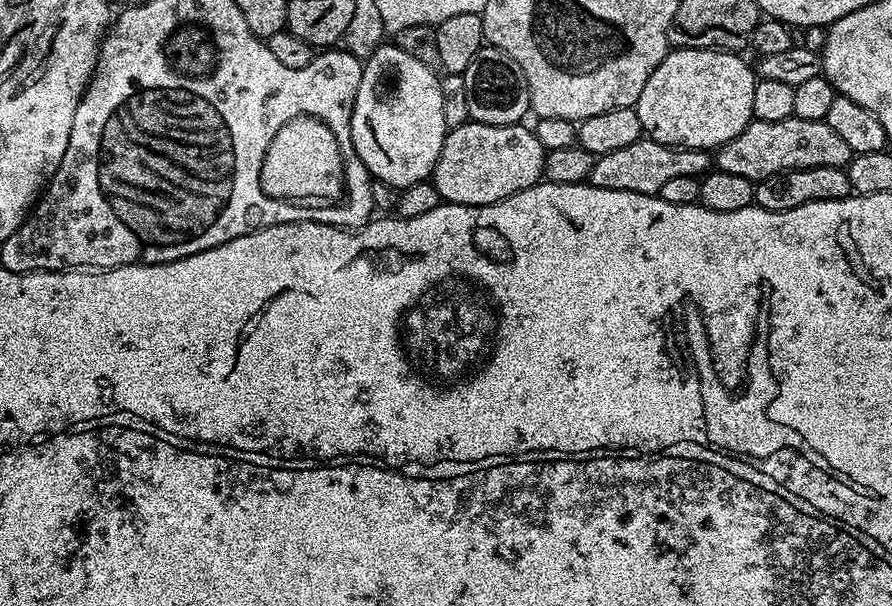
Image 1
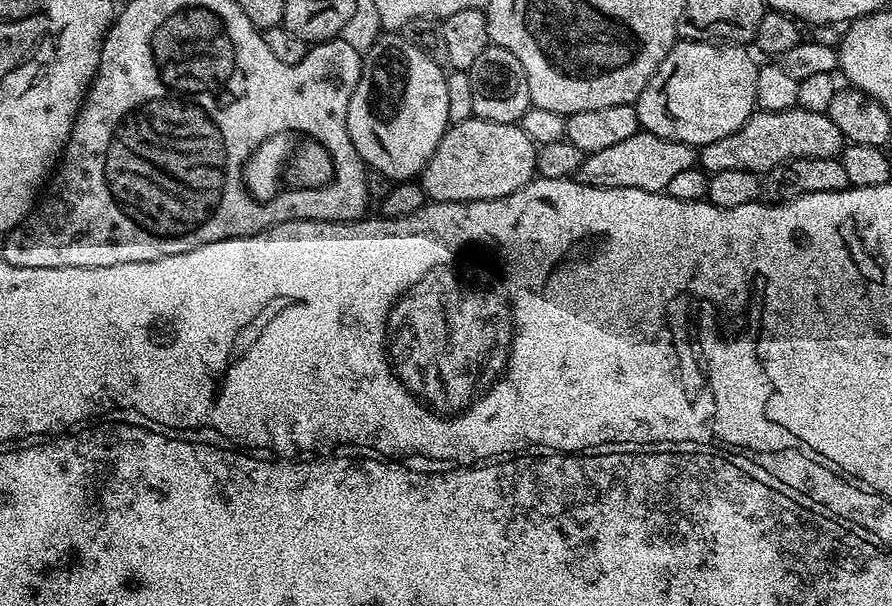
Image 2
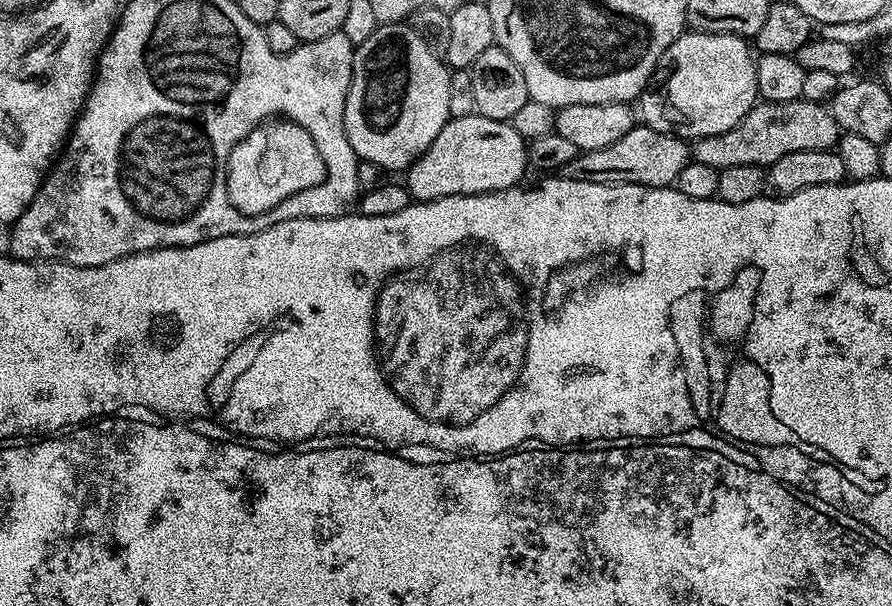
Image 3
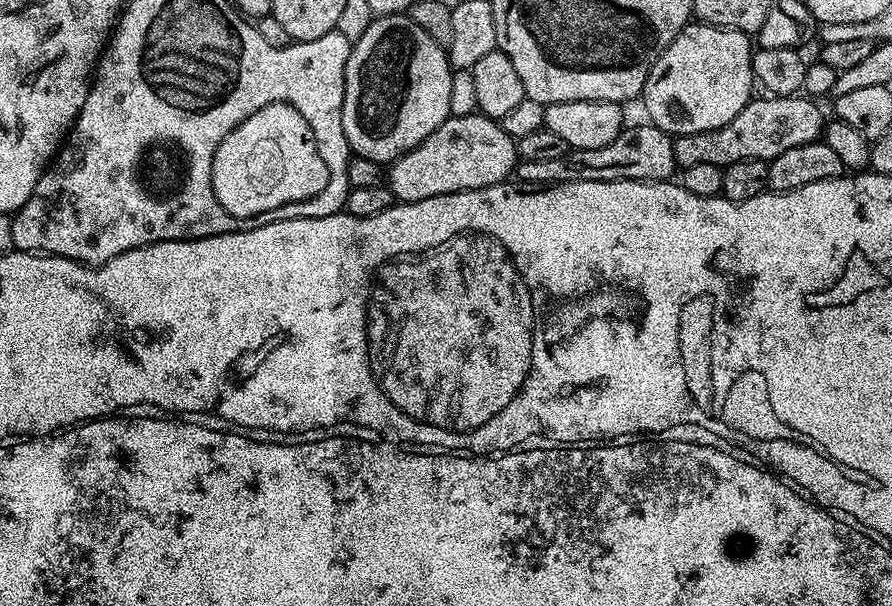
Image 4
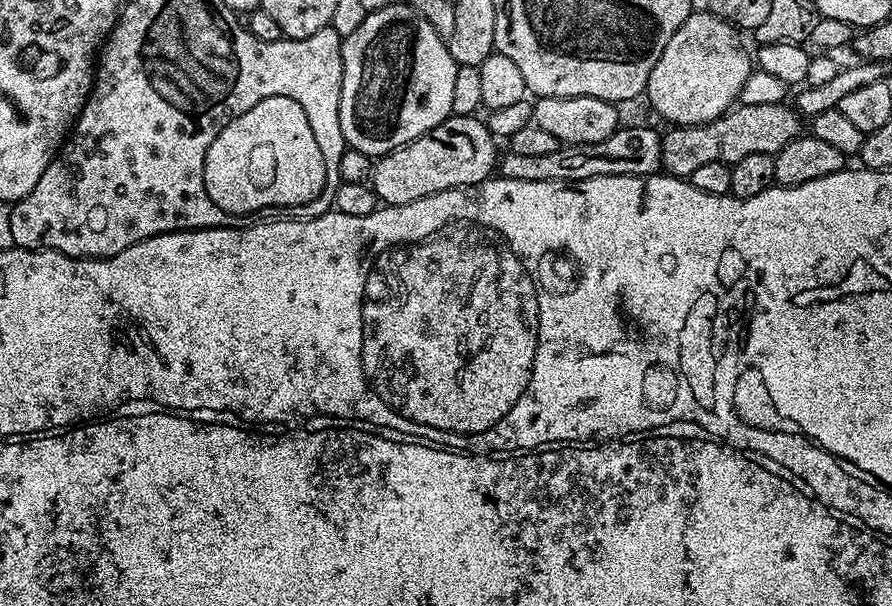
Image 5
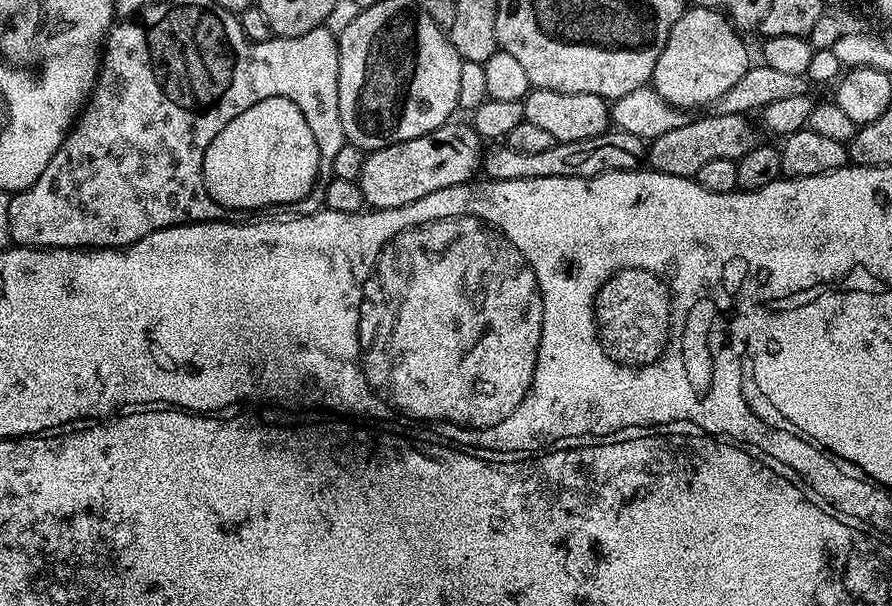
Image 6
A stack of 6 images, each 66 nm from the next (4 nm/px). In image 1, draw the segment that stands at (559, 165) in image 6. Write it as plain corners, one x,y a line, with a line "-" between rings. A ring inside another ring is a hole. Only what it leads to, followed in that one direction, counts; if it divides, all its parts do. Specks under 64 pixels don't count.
641,138
638,142
630,142
630,146
622,146
622,150
610,150
610,154
596,157
587,183
595,188
626,190
655,196
670,178
700,178
709,168
710,156
703,148
672,148
669,144
659,144
656,140

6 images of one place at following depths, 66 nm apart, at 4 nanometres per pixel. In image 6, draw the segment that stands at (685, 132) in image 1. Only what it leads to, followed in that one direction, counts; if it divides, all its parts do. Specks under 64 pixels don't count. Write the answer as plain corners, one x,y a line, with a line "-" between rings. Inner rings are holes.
689,7
678,22
674,22
666,46
662,46
662,54
658,54
651,87
675,108
707,109
749,70
748,48
739,35
743,36
723,11

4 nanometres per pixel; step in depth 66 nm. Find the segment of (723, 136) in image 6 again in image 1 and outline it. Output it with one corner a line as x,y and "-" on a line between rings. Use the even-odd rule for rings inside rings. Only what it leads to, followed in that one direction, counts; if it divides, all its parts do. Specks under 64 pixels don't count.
797,116
786,118
782,122
762,122
753,118
750,123
730,142
720,145
714,152
714,164
721,172
742,174
742,178
759,182
779,172
789,172
799,168
814,166
834,166
847,169
854,153
850,145
830,130
823,120
803,120

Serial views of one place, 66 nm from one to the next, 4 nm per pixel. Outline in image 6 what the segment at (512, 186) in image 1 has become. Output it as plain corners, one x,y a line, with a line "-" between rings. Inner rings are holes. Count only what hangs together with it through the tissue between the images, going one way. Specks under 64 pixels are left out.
449,122
406,142
371,149
365,155
358,181
364,204
372,210
397,208
418,202
418,198
426,198
426,194
434,194
434,190
469,183
482,164
482,141
467,123
456,123

